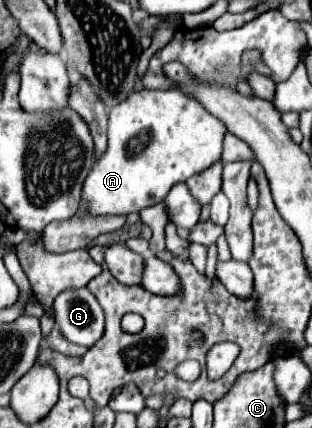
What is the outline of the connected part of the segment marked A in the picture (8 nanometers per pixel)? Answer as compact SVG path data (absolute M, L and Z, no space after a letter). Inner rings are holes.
M179 89L131 93L109 113L109 147L93 163L83 185L81 211L87 209L91 215L129 215L161 203L173 185L219 161L225 133L227 129L217 117Z

